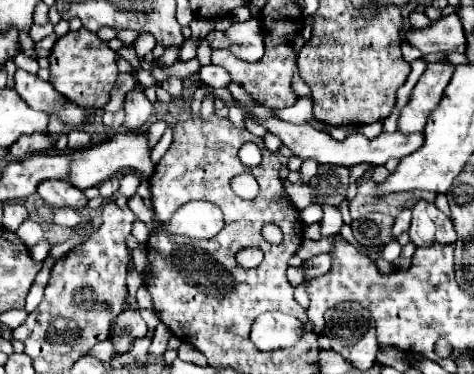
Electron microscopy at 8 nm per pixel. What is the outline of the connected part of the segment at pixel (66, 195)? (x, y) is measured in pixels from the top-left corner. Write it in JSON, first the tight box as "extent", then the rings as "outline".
{"extent":[37,180,87,208],"outline":[[[47,180],[39,184],[37,194],[51,206],[55,208],[81,208],[87,204],[87,198],[81,190],[75,190],[75,186],[71,186],[71,182],[67,180]]]}

